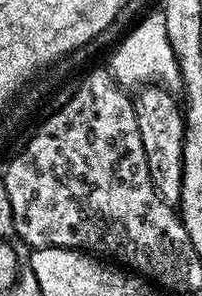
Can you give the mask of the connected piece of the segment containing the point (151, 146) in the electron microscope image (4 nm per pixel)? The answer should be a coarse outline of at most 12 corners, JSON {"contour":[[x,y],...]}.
{"contour":[[146,85],[135,101],[150,181],[175,207],[186,120],[174,94]]}

